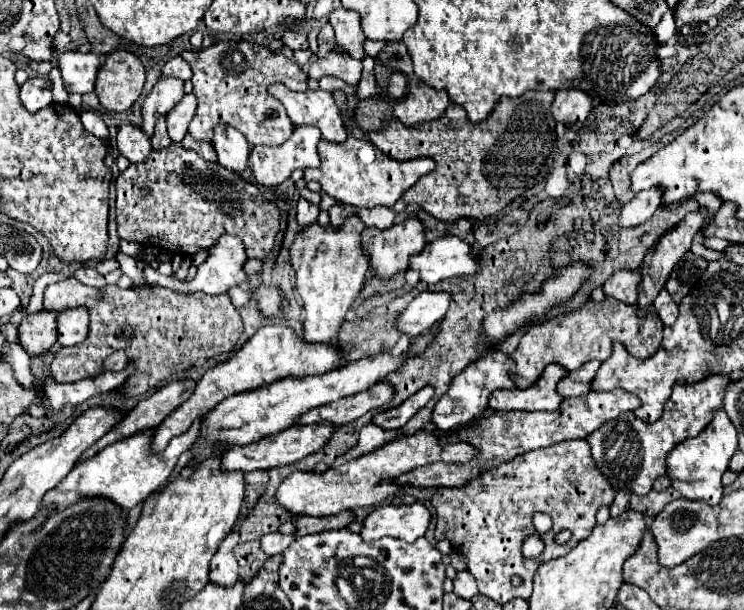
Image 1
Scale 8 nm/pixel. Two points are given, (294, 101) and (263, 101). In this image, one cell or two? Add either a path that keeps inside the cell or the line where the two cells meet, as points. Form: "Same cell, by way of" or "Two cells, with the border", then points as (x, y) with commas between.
Two cells, with the border (294, 125), (290, 121), (289, 115), (286, 113), (281, 101), (278, 101), (268, 91), (269, 86), (281, 83), (294, 91), (305, 91), (309, 88)

